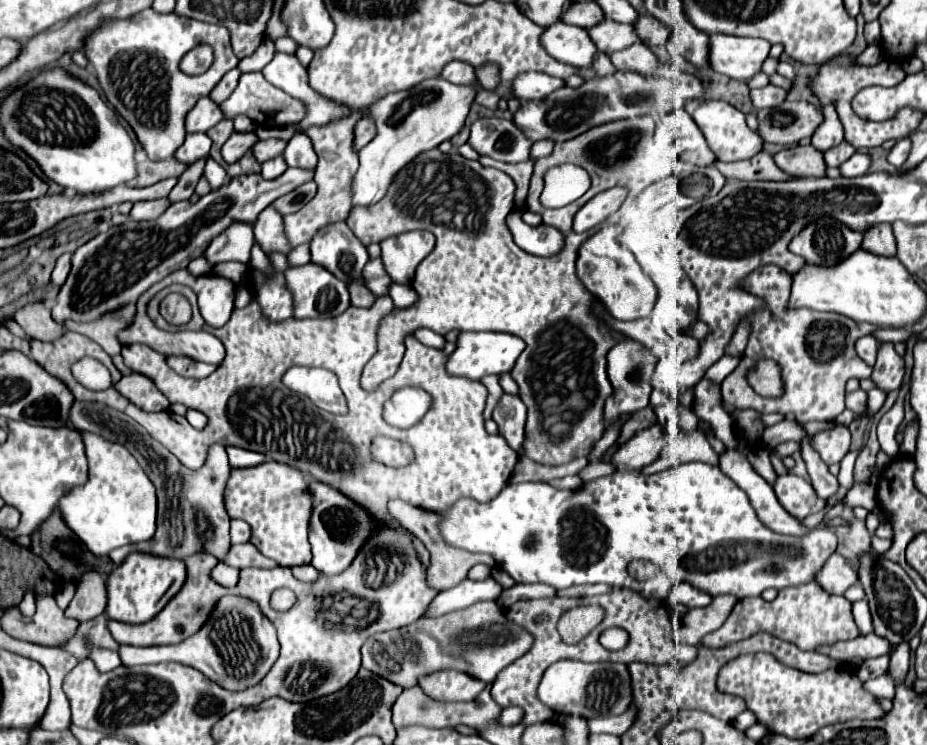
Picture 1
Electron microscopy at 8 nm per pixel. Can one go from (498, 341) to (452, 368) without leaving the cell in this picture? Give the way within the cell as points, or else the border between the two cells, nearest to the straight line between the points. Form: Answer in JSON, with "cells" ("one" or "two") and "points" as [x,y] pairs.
{"cells":"one","points":[[474,369]]}

